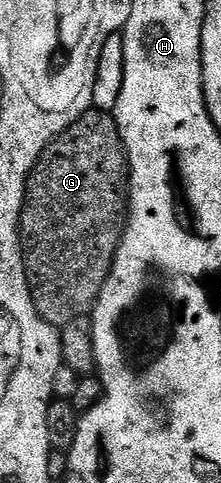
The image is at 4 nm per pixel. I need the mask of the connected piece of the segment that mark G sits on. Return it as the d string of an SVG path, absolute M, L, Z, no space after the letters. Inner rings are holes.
M89 109L77 123L72 123L42 153L36 162L36 168L28 175L28 184L24 190L24 208L20 214L20 248L24 251L24 266L28 268L28 285L32 288L32 300L36 312L45 321L53 325L63 325L83 315L91 316L102 285L112 271L112 262L116 256L118 245L124 239L124 225L128 221L128 197L130 194L130 176L128 174L128 150L120 136L120 126L116 123L115 114L106 111Z

